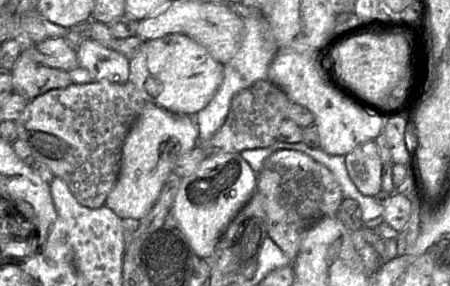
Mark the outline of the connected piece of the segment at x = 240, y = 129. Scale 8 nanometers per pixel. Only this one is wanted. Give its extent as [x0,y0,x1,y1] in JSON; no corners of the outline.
[197,79,292,156]

